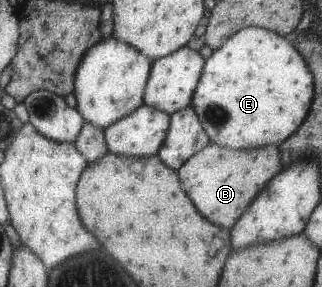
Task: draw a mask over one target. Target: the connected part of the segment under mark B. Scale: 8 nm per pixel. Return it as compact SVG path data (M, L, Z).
M211 143L186 158L177 172L181 188L185 190L187 198L193 202L197 212L211 224L229 230L265 183L278 173L281 166L280 154L275 146L247 150L230 149Z

